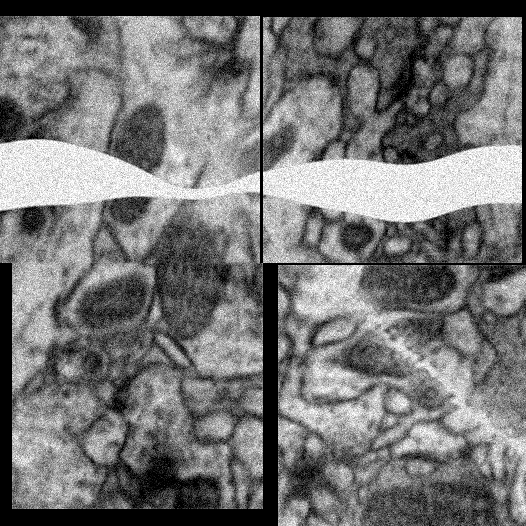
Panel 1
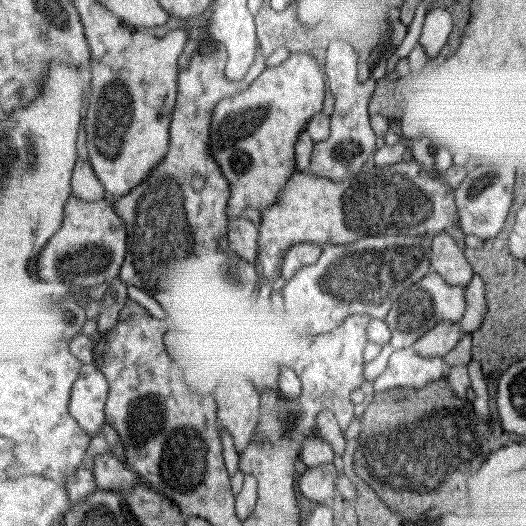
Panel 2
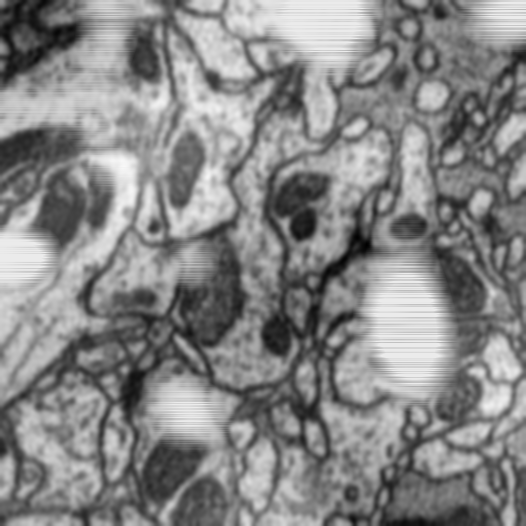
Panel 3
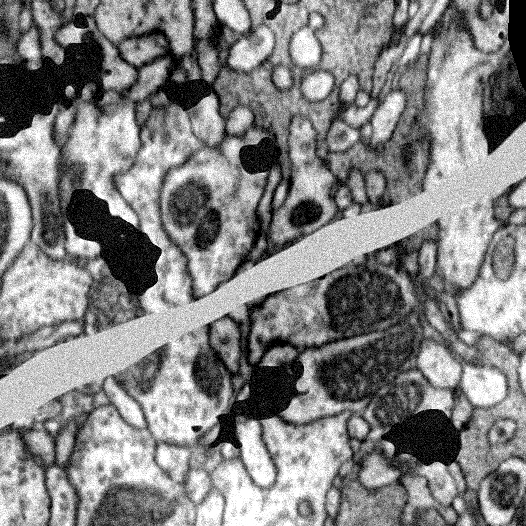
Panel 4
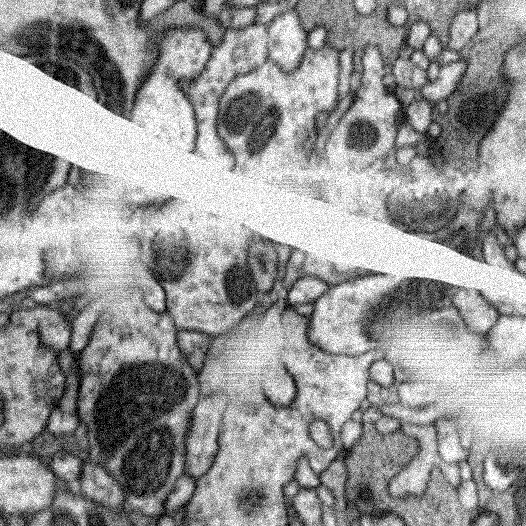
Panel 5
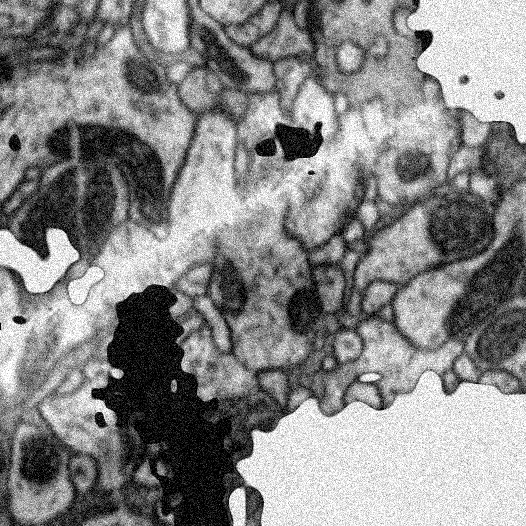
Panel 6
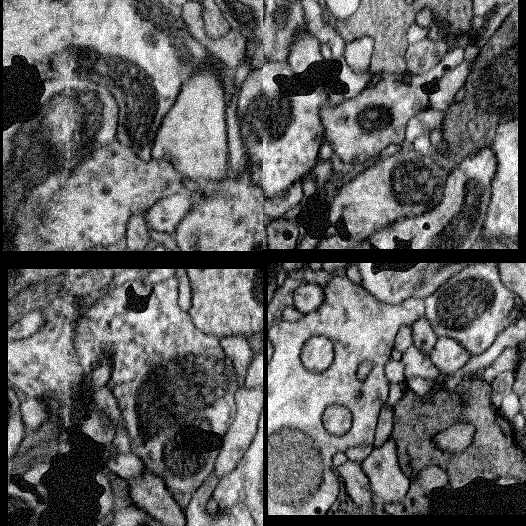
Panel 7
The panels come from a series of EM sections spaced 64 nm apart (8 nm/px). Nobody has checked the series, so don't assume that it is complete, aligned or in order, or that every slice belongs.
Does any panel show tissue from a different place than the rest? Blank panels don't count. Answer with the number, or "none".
none

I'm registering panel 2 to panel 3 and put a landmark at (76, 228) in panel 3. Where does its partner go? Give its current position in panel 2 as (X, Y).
(17, 198)

